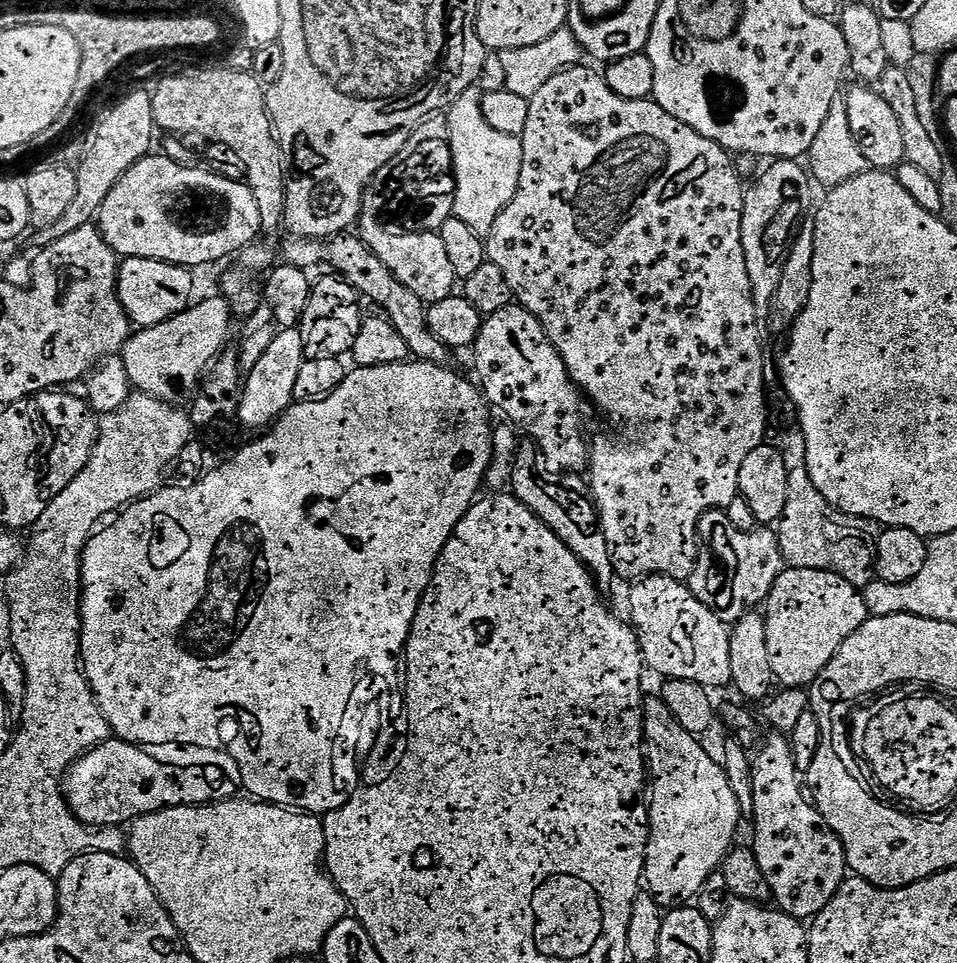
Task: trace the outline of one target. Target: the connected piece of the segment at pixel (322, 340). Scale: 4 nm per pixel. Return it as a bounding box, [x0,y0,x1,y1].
[298,274,365,359]

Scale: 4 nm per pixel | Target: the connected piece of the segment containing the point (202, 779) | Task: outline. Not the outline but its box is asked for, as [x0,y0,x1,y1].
[64,738,213,828]

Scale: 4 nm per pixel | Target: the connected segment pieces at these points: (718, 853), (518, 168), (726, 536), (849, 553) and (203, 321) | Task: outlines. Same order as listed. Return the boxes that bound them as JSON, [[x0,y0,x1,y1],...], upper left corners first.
[[643,695,742,902],[447,87,522,238],[690,527,782,626],[778,466,876,586],[122,294,232,406]]

